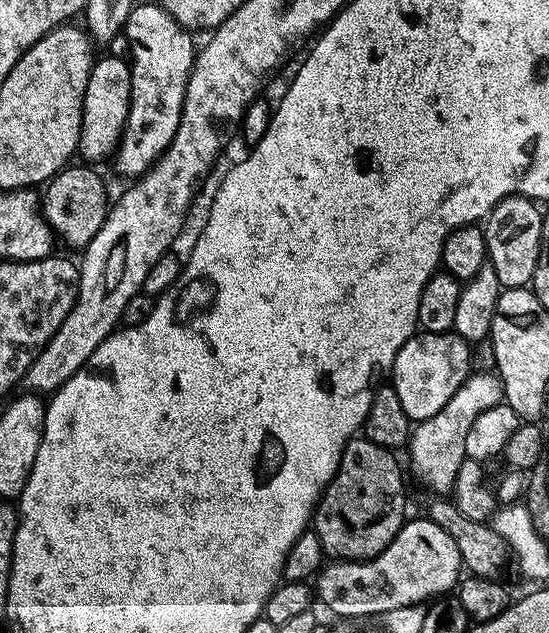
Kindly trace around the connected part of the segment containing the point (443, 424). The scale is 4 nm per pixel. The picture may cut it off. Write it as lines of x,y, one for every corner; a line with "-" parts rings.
494,371
476,372
467,377
457,394
433,414
433,418
420,420
410,429
409,449
411,448
411,464
423,484
431,492
450,493
455,486
457,470
461,470
465,454
465,438
473,427
477,414
497,406
503,400
503,383

